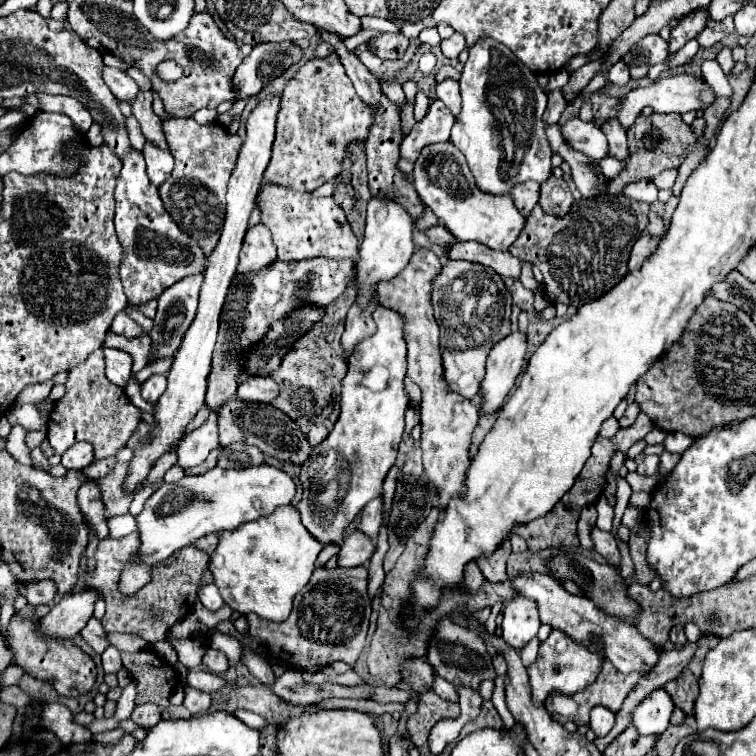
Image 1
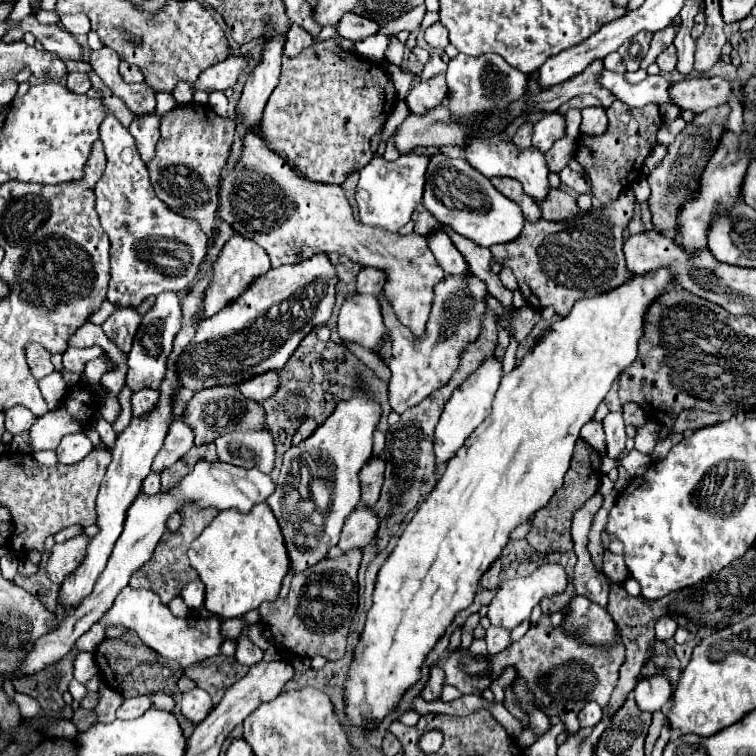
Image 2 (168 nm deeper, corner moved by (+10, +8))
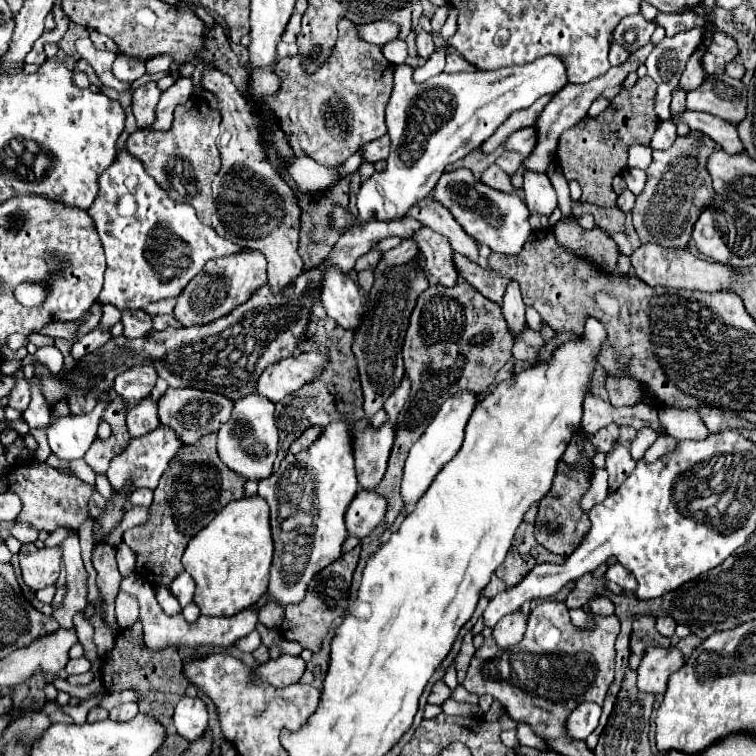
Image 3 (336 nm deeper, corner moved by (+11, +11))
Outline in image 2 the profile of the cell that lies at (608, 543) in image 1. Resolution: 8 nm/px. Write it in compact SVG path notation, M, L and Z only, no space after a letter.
M604 550L604 564L602 564L602 570L608 578L612 578L614 582L622 582L628 574L626 570L626 564L624 564L624 558L618 556L618 554L612 554L610 550Z

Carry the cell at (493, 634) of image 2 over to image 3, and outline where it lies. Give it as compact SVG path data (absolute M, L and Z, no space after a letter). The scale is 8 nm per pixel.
M517 609L517 613L511 613L493 627L493 639L497 641L499 647L513 647L523 639L525 623L527 623L525 615L521 613L521 609Z

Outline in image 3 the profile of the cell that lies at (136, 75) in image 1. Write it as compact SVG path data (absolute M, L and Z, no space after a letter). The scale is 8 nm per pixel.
M117 55L115 63L113 63L113 75L119 81L133 83L135 79L139 79L139 77L145 75L145 61L133 61L131 57Z

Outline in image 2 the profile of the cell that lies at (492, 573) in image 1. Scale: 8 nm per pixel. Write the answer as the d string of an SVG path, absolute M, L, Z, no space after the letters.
M494 560L494 564L484 572L480 584L482 584L484 588L496 588L496 586L500 584L498 574L500 574L500 560Z

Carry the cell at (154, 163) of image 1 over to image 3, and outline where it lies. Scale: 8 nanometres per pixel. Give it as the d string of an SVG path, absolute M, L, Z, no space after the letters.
M153 79L133 93L133 115L139 129L149 129L155 121L155 105L159 101L159 95L161 91Z

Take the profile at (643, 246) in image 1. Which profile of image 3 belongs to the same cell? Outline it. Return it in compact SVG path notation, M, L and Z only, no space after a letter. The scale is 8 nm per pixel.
M653 243L641 245L633 253L631 265L633 265L635 277L645 281L647 285L663 285L663 287L673 287L673 289L695 289L695 291L705 291L705 293L727 289L735 277L729 265L707 263L705 259L693 257L687 249L667 249L667 247L653 245Z

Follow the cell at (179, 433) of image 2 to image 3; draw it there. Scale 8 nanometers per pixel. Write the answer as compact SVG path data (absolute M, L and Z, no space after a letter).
M159 427L143 437L131 439L131 443L125 447L125 451L111 459L111 465L107 469L107 479L111 483L111 489L113 491L121 491L121 489L135 491L135 489L145 487L145 489L153 491L159 483L159 477L163 475L163 471L167 469L167 465L175 457L175 453L181 449L181 445L183 443L177 439L177 435L165 427Z

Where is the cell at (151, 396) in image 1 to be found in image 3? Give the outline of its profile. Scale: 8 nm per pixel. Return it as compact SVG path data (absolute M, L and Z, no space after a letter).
M145 399L137 403L133 409L127 411L127 429L131 439L141 437L145 433L151 433L153 429L159 427L159 417L157 417L157 401Z

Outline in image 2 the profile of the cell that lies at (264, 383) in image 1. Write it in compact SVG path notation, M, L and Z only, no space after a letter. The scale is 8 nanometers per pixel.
M264 372L262 376L252 376L250 380L242 380L242 384L236 384L236 388L250 400L262 402L270 398L278 388L278 372Z

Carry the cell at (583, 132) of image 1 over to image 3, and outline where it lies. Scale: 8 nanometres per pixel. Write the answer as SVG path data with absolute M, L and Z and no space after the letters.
M525 127L525 129L517 129L513 135L509 135L507 141L503 143L503 149L505 151L515 151L521 157L527 157L533 151L535 143L537 143L535 127Z

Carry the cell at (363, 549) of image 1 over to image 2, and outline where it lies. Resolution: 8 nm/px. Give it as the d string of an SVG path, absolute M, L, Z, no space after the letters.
M358 506L344 522L338 548L342 552L348 552L352 548L364 548L372 542L374 534L378 530L378 520L374 518L374 512L370 508Z

